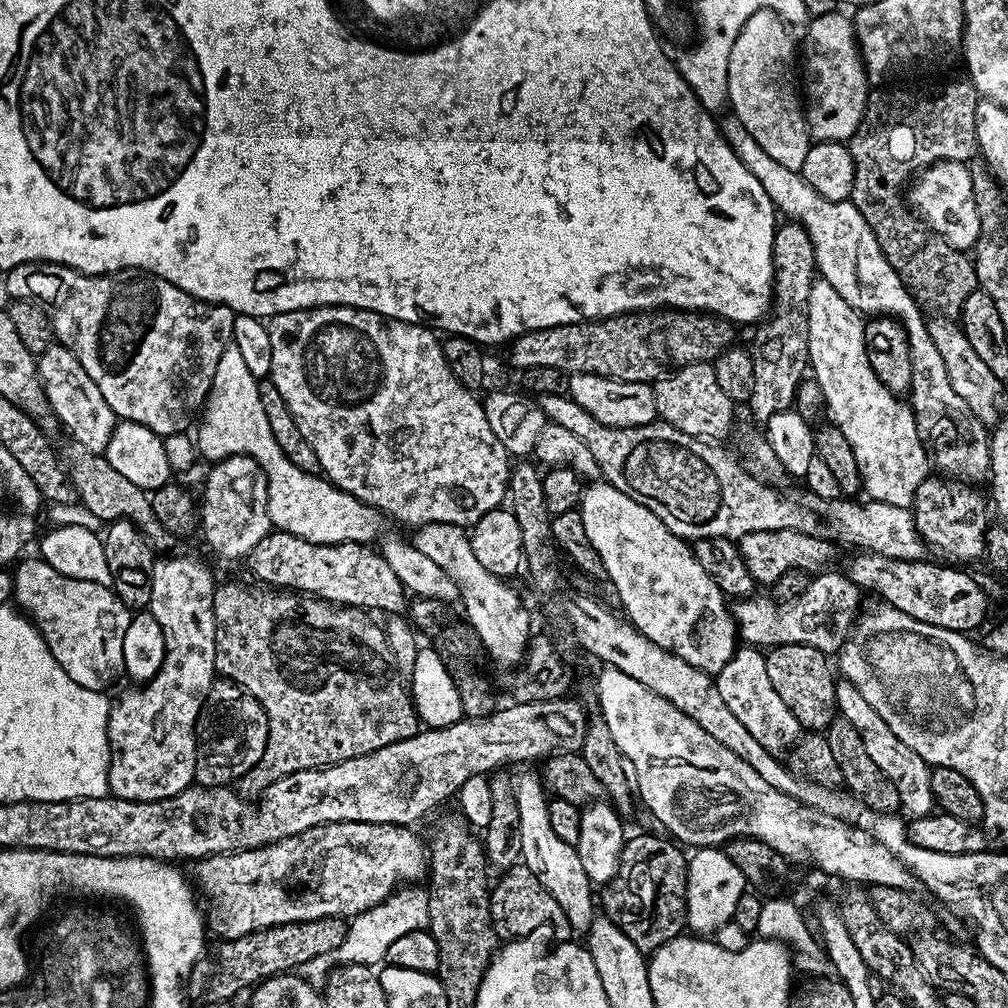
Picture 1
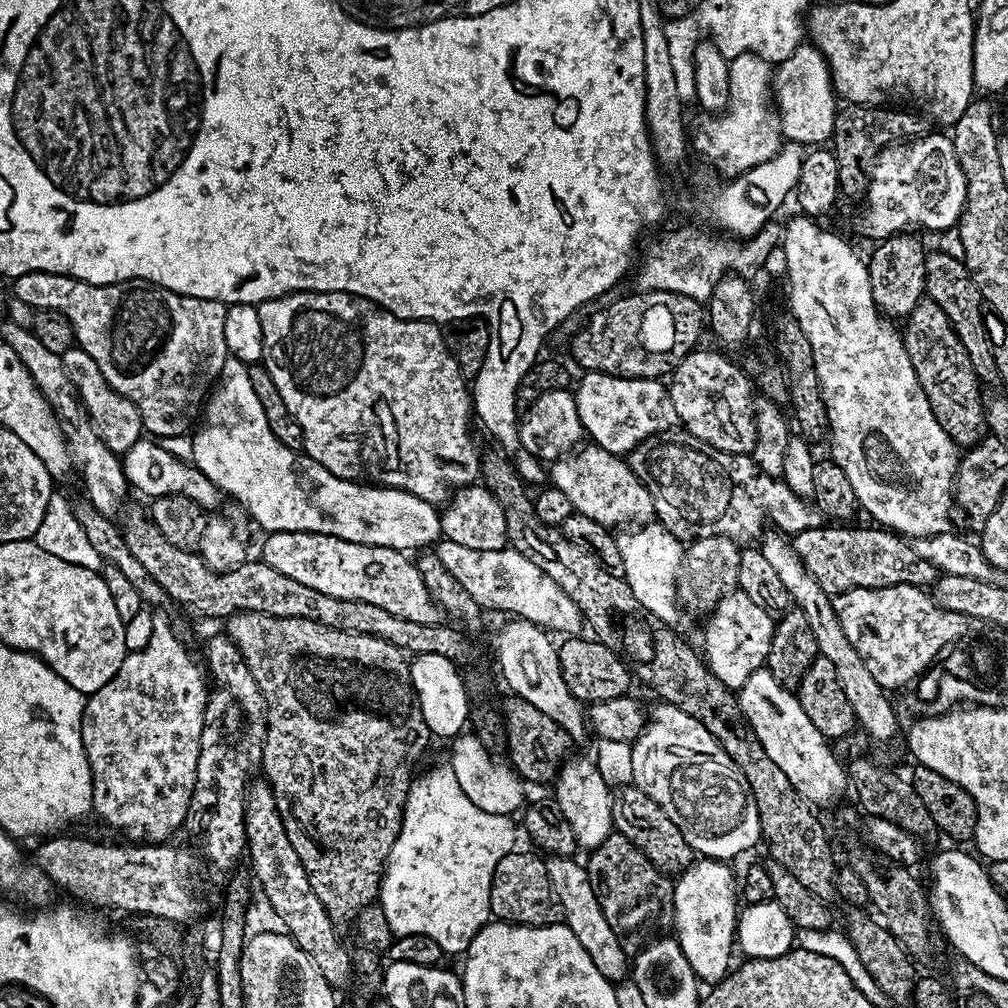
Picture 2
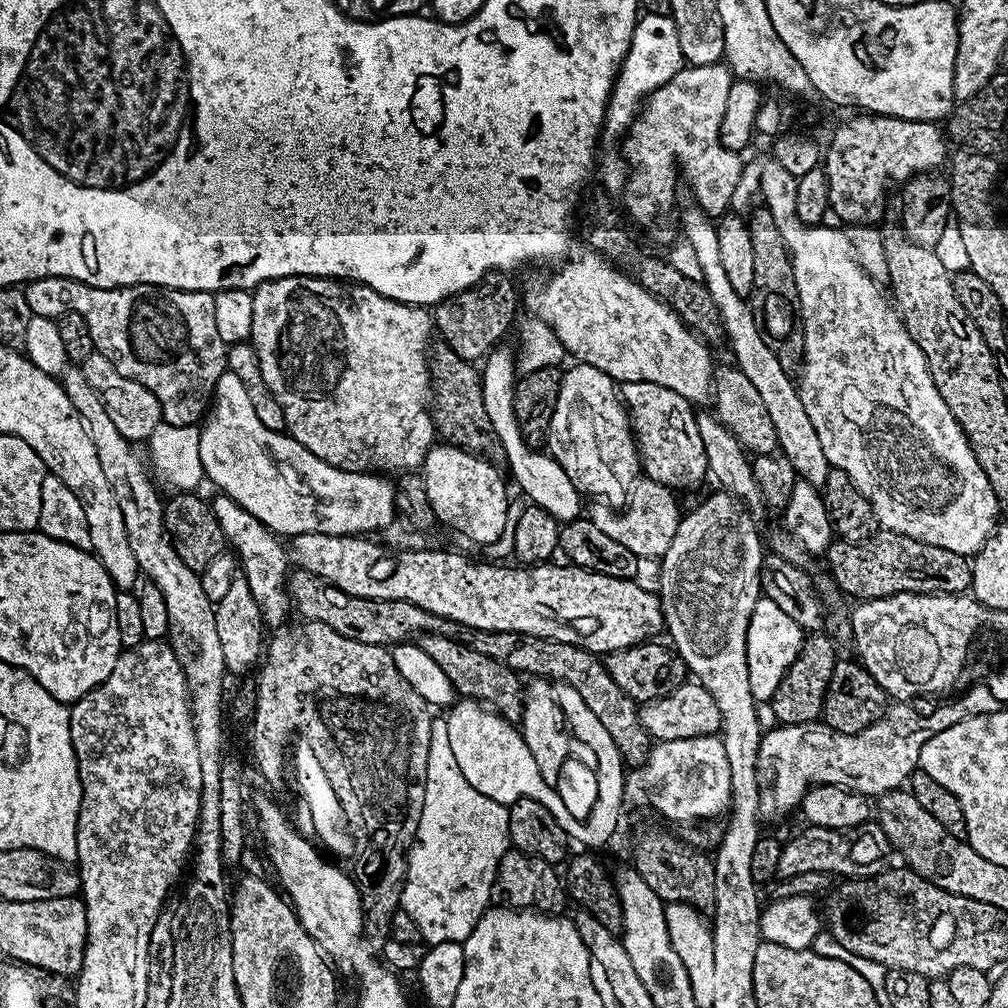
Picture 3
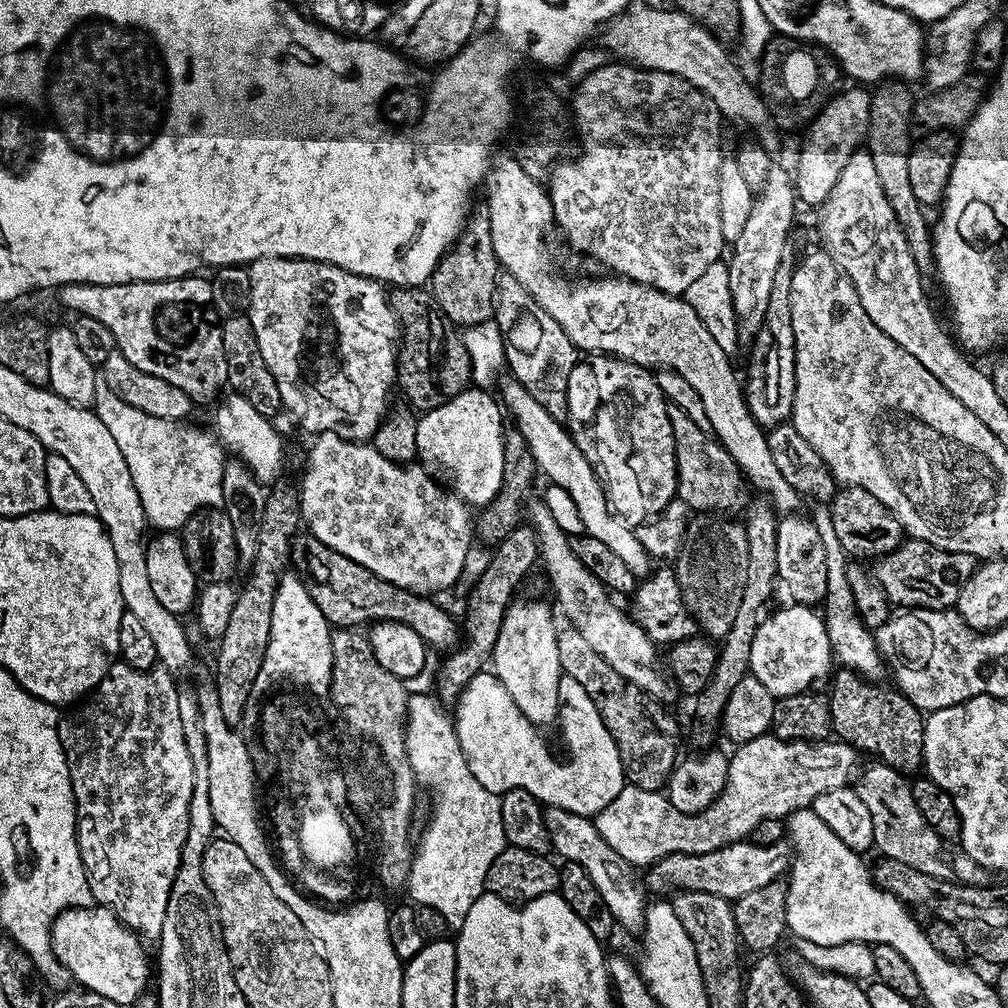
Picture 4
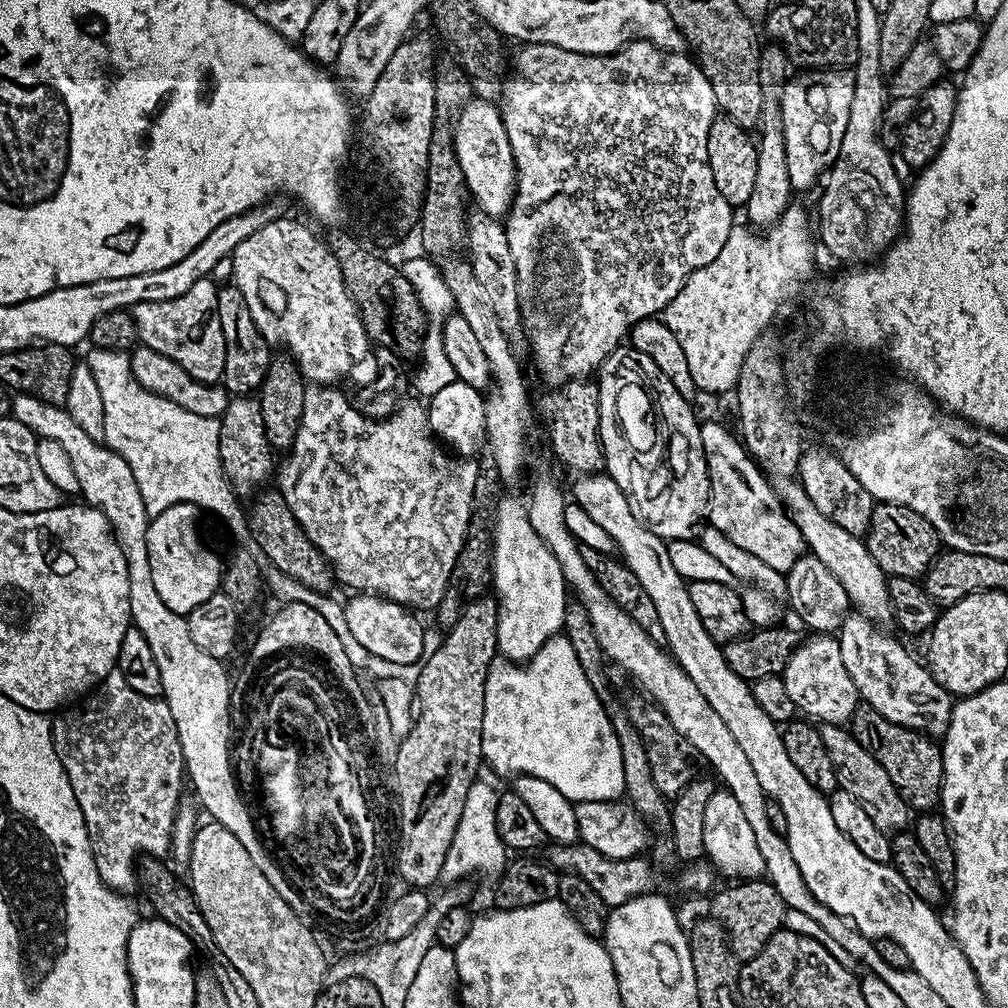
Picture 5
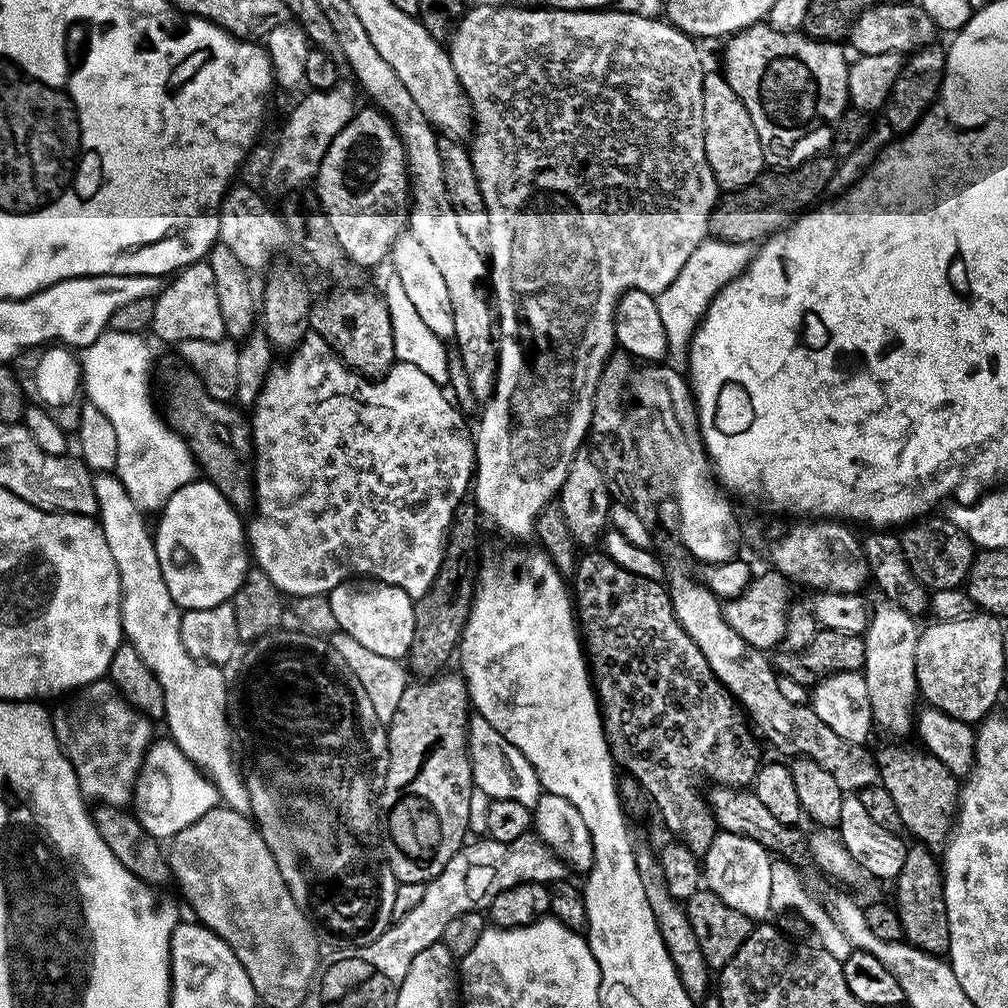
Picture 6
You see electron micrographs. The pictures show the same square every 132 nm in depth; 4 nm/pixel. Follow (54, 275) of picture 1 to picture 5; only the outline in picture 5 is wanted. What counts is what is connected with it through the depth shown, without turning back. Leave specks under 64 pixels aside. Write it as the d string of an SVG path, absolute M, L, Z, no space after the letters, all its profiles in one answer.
M199 280L179 298L166 302L138 302L130 310L139 343L150 346L150 350L158 354L166 354L166 358L178 362L186 374L203 384L219 385L226 366L226 338L222 338L222 326L216 313L217 291L216 280Z

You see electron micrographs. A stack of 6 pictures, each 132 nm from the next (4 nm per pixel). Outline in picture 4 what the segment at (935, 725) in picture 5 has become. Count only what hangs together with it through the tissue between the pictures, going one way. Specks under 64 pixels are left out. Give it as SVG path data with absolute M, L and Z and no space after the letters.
M824 502L815 503L813 507L815 508L813 512L810 512L810 519L815 524L826 550L827 592L824 598L824 608L826 608L824 617L833 655L843 667L856 671L865 680L881 681L884 678L882 676L886 674L886 665L876 645L873 631L868 628L855 610L856 599L846 578L850 558L834 531L831 507Z

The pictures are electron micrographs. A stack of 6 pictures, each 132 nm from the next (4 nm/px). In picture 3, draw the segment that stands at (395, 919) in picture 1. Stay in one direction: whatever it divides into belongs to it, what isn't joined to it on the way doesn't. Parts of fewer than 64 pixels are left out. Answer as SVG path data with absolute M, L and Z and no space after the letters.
M433 719L430 726L430 754L426 758L426 798L422 806L422 818L418 822L416 839L412 841L412 850L408 854L408 879L404 882L402 898L400 899L400 907L406 910L406 914L410 914L410 918L414 918L414 922L418 922L420 938L425 945L431 946L442 942L463 944L466 937L474 930L474 926L480 921L480 917L490 907L492 883L496 877L498 862L504 857L505 852L509 851L509 848L508 808L494 802L494 798L486 798L486 794L478 794L478 790L474 790L474 786L470 786L470 782L466 782L466 778L462 778L462 770L458 770L458 762L454 759L454 753L450 747L450 730L448 729L447 719Z

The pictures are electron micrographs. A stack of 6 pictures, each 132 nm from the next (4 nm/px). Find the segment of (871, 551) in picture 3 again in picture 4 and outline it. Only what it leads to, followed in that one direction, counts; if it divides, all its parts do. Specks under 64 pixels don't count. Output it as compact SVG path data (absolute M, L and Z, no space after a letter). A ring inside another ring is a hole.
M905 539L890 554L875 561L874 575L888 595L889 605L901 609L947 608L958 602L958 594L970 582L978 567L977 557L961 552L942 550L925 540ZM900 604L900 605L896 605Z

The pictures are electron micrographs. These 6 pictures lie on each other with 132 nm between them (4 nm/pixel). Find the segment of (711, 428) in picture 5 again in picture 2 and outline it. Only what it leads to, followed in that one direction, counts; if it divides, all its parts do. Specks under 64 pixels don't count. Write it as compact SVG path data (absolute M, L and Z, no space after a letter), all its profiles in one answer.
M585 371L583 373L584 377L579 380L574 388L574 395L576 398L576 405L578 406L578 412L580 414L580 425L583 428L583 431L586 433L587 439L591 441L591 443L596 444L598 447L601 447L602 450L610 451L612 453L617 454L627 454L643 442L646 438L650 438L651 436L657 436L660 432L667 432L669 429L673 427L674 421L676 420L676 411L674 410L674 406L672 405L672 399L668 397L668 384L665 383L663 379L660 378L633 378L631 376L611 376L610 374L606 374L605 372L589 372Z

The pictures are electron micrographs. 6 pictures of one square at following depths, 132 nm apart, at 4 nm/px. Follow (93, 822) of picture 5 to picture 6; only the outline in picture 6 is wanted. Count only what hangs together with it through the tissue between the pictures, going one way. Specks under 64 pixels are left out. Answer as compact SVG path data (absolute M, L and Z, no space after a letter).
M111 679L95 680L85 688L77 688L67 698L61 699L55 709L51 709L52 729L60 749L70 762L76 775L76 785L80 787L80 795L85 801L95 802L100 806L121 808L131 805L132 790L136 786L136 776L144 765L144 756L154 742L152 736L153 721L138 708L132 707L127 698L116 689Z

